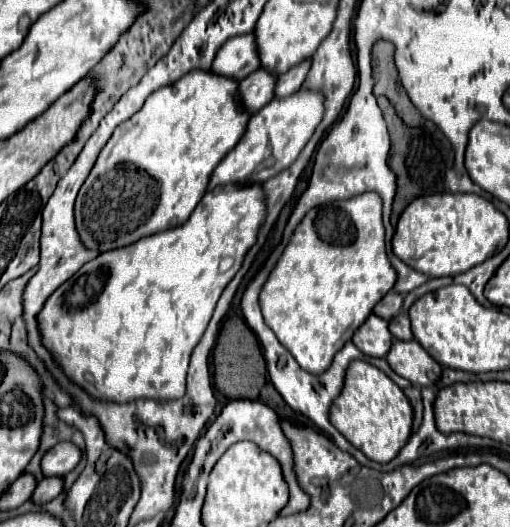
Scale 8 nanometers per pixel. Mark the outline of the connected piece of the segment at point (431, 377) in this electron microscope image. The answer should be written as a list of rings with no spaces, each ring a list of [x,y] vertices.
[[[393,341],[391,351],[387,353],[391,369],[411,381],[415,387],[435,387],[443,375],[443,367],[425,351],[419,343],[413,341]]]

